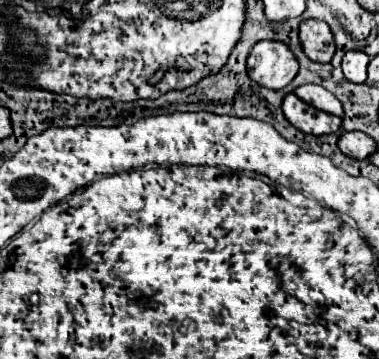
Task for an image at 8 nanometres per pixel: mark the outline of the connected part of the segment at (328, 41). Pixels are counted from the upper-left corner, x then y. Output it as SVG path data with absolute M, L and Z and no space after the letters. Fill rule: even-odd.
M304 20L300 24L300 42L304 54L314 62L330 62L334 56L334 38L326 22Z

